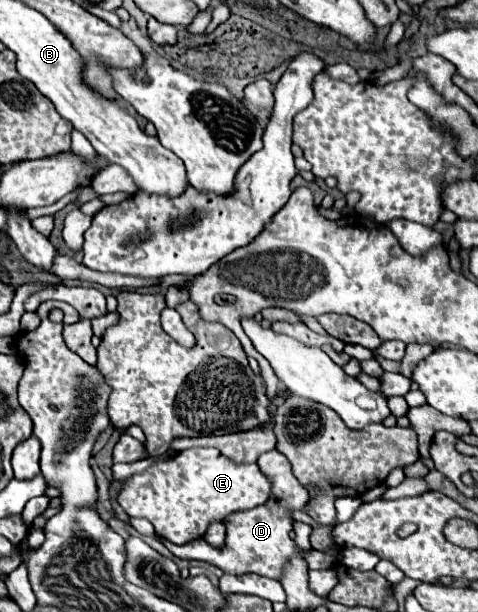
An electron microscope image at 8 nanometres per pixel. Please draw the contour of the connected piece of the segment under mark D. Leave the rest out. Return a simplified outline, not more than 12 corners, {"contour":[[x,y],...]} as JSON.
{"contour":[[280,453],[258,461],[270,501],[230,513],[226,541],[156,539],[180,559],[278,579],[310,495]]}

